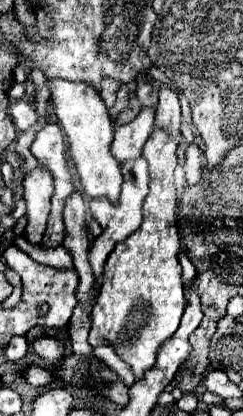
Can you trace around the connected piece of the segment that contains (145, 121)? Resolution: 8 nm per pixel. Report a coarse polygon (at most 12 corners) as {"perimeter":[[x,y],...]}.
{"perimeter":[[154,108],[116,126],[112,154],[118,162],[142,154],[154,130]]}

